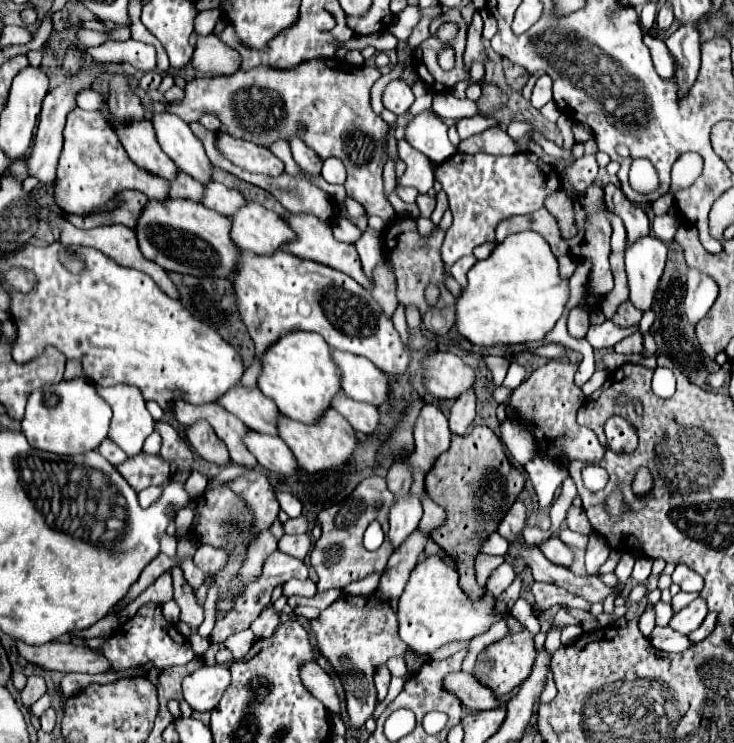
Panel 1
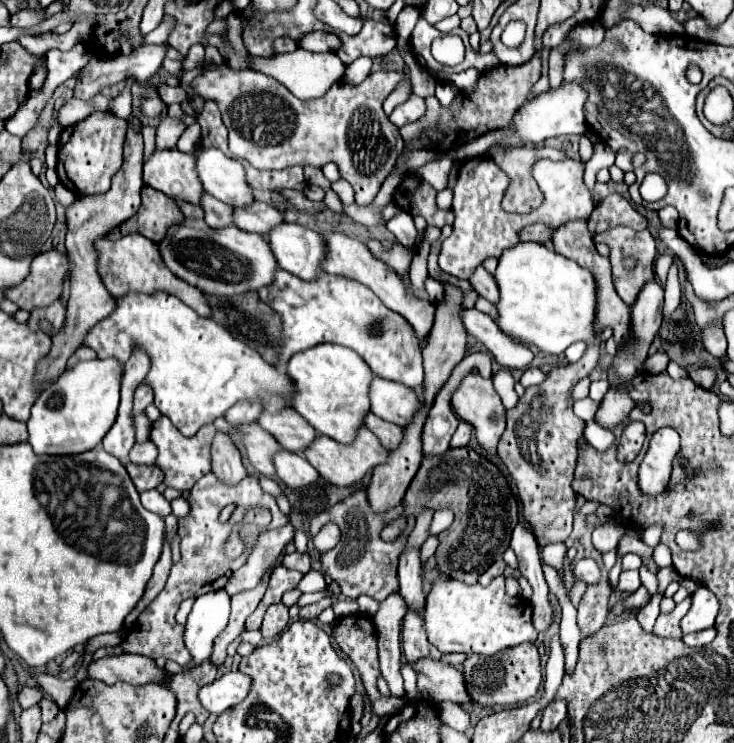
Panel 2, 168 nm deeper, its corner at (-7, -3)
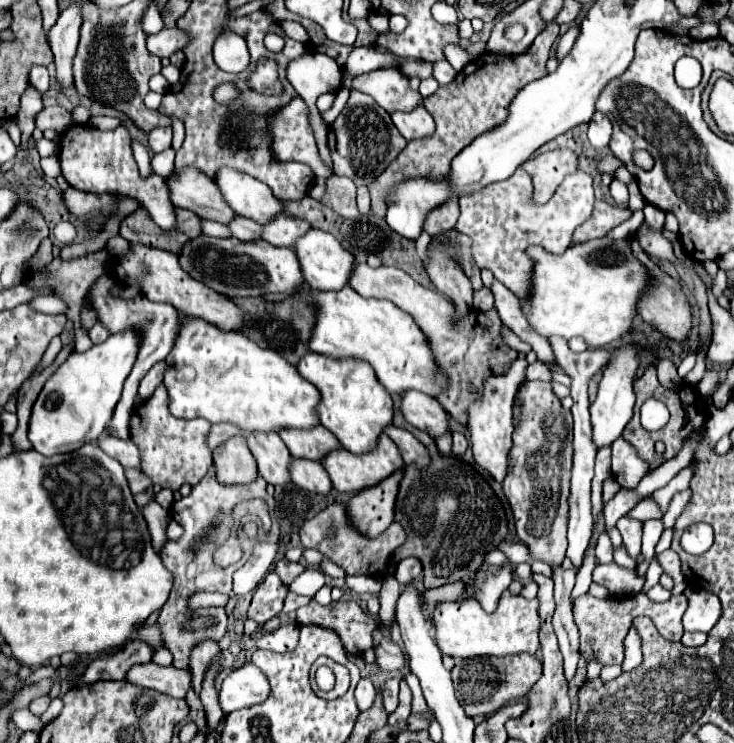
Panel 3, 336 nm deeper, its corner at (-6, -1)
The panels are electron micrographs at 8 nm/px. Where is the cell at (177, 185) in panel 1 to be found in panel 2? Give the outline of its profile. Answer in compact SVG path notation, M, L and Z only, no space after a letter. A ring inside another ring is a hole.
M202 193L200 207L204 209L204 221L210 227L220 229L220 227L232 225L232 209L228 209L228 205L222 203L222 201L218 201L216 197L212 197L208 193Z

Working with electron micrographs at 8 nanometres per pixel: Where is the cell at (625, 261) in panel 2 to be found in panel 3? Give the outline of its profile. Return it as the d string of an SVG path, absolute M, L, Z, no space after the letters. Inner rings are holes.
M633 241L633 251L635 251L635 257L639 257L639 261L647 263L649 271L655 273L655 283L649 287L649 291L643 295L643 301L639 303L639 315L645 323L649 323L653 329L657 329L659 333L663 333L665 337L669 339L675 339L675 341L685 341L689 337L689 331L693 327L693 319L691 319L691 305L689 305L689 299L687 295L683 293L679 281L671 279L667 273L663 273L649 257L647 253L639 247L637 241Z

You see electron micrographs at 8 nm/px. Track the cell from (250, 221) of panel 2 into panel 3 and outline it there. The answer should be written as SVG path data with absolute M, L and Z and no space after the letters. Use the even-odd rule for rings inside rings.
M279 215L275 221L263 225L263 239L275 247L295 247L295 241L307 233L311 225L291 215Z

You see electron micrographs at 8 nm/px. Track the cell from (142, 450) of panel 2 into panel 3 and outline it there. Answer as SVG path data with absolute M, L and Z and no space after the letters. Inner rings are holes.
M101 435L97 439L97 445L113 459L117 459L125 469L127 467L139 467L139 449L135 447L135 443L131 439L127 441L119 441L115 437L107 437L107 435Z

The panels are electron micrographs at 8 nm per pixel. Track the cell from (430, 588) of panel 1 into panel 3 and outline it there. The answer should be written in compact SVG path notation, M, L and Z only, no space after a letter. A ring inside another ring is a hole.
M505 591L501 595L499 607L495 613L485 613L475 599L461 599L451 603L441 603L433 613L435 625L435 641L443 655L451 655L467 659L467 657L481 657L481 655L519 655L529 653L535 655L539 647L539 601L525 599L521 595L511 595Z

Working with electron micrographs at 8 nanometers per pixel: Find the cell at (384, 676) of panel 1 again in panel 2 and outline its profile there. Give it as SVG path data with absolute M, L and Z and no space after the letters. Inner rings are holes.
M400 593L388 595L388 599L380 601L380 607L374 615L374 623L378 629L378 653L382 655L380 673L386 679L394 697L404 695L402 675L400 675L400 629L402 619L406 615L404 599Z

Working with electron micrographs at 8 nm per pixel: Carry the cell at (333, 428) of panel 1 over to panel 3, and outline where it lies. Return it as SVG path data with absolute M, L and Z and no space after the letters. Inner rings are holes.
M383 433L379 437L379 443L373 451L369 453L363 453L363 455L353 455L349 453L347 449L337 449L337 451L331 451L325 459L323 459L323 465L331 477L331 483L333 487L339 491L339 493L357 493L361 489L369 489L377 483L381 483L383 479L387 479L389 475L393 475L395 471L403 469L403 459L401 459L401 453L397 449L397 445Z

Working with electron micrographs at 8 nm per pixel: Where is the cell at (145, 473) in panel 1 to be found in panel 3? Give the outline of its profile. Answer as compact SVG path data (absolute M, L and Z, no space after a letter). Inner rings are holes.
M125 469L125 477L129 481L129 489L131 493L141 493L141 491L147 491L151 489L151 479L147 475L143 475L139 469Z

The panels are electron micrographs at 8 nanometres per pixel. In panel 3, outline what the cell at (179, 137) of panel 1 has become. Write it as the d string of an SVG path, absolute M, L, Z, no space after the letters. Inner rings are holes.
M223 167L219 169L215 183L219 185L225 201L241 217L253 219L259 225L271 221L273 217L279 217L279 213L285 213L283 203L271 193L271 187L263 185L251 175Z

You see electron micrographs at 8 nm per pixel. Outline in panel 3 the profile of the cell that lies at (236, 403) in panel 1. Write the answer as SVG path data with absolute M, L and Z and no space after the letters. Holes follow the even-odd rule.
M317 425L313 429L281 429L279 435L291 455L303 459L321 461L323 457L327 457L327 453L341 447L337 437L323 425Z

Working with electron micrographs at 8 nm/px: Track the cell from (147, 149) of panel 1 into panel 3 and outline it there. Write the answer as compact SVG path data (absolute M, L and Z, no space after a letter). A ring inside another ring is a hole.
M185 167L181 171L175 171L167 179L167 185L171 191L173 205L189 209L201 219L229 225L237 217L237 213L231 207L227 207L227 201L223 201L223 195L219 193L215 181L199 169Z

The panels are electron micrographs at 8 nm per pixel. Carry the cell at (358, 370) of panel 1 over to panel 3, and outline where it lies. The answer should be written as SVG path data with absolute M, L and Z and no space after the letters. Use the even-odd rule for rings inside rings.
M419 391L403 393L401 413L413 427L429 433L433 439L451 431L447 411L439 405L439 401L435 397L427 397Z

